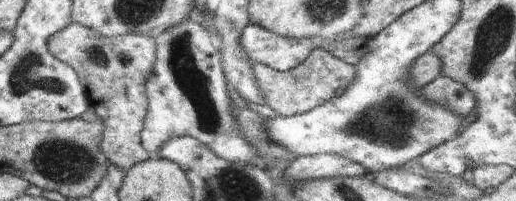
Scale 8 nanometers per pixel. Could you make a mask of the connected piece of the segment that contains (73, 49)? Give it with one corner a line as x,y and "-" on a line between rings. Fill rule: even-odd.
77,22
55,32
47,42
49,51
67,62
85,88
89,107
105,105
104,133
100,150
111,164
126,172
152,155
142,146
140,133
148,108
145,82
156,60
156,41
141,34
108,38

